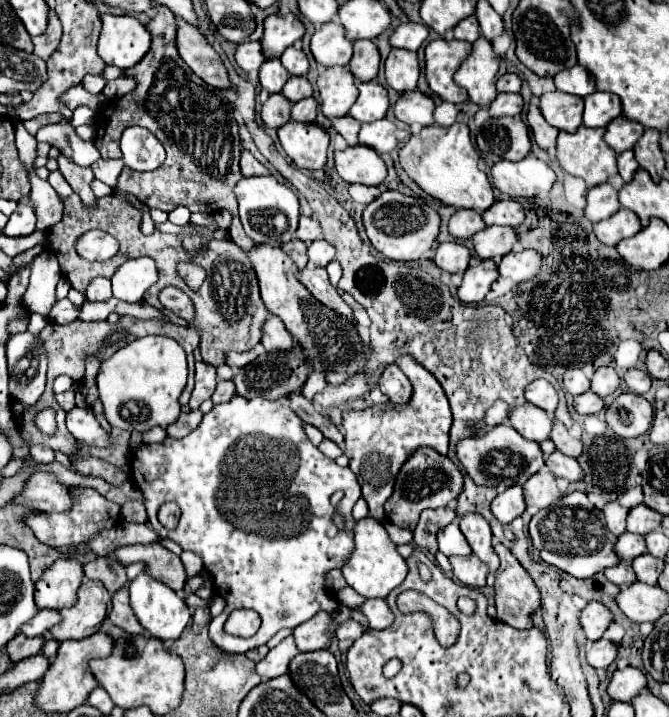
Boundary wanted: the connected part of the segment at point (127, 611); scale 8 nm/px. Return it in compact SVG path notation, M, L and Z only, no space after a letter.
M126 587L124 589L118 589L112 595L112 611L110 611L108 619L116 627L120 627L120 629L124 629L128 633L134 633L136 635L136 633L142 633L144 631L142 625L136 621L136 615L132 613L130 605L128 605L128 589Z

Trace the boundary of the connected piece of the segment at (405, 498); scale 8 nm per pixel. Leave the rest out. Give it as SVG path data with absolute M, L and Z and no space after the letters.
M420 447L412 457L402 465L398 477L396 477L396 487L392 497L386 501L386 517L402 529L416 529L418 517L424 509L438 509L446 507L452 499L456 499L462 491L462 473L456 469L456 465L448 459L438 455L430 447Z

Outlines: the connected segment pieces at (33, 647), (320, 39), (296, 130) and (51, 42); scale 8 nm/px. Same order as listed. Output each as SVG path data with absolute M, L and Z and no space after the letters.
M18 633L8 645L6 645L6 653L10 655L10 659L16 663L20 659L26 659L30 655L38 655L40 649L44 645L44 637L32 637L28 639L26 635Z
M328 21L314 31L310 51L324 67L348 65L352 57L352 43L344 37L344 27L338 21Z
M288 121L278 129L278 139L286 155L304 169L322 169L326 165L328 133L312 123Z
M50 9L50 13L48 13L48 29L42 35L34 37L34 55L38 55L40 59L48 59L54 53L54 49L58 47L60 37L62 37L60 21L58 21L54 9Z

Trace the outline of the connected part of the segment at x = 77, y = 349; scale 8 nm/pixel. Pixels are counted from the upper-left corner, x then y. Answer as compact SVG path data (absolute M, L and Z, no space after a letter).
M122 317L118 325L108 325L106 321L96 321L96 323L74 321L68 325L48 321L48 325L40 331L40 337L48 349L48 375L50 375L50 379L59 375L70 375L74 381L84 379L84 361L88 355L96 353L96 345L104 345L106 357L110 357L120 347L124 347L130 341L144 337L144 335L168 335L168 337L172 337L174 341L178 341L184 347L184 351L188 353L188 359L198 345L198 333L192 331L192 327L178 327L178 325L168 323L164 319L142 321L142 319L134 319L134 317Z

